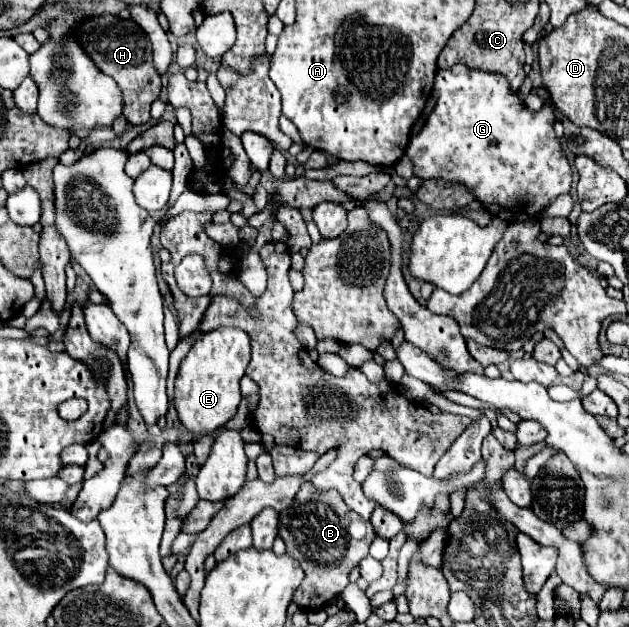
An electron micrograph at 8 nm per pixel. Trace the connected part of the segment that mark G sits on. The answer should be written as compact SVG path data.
M453 65L449 69L439 69L435 75L435 89L439 91L437 105L429 115L425 127L409 141L407 157L413 161L413 175L421 181L443 179L451 183L463 183L487 213L511 223L533 221L541 211L555 201L559 195L571 189L571 167L561 141L553 131L555 115L553 109L543 107L539 111L529 111L511 91L505 75L471 69L467 65Z

